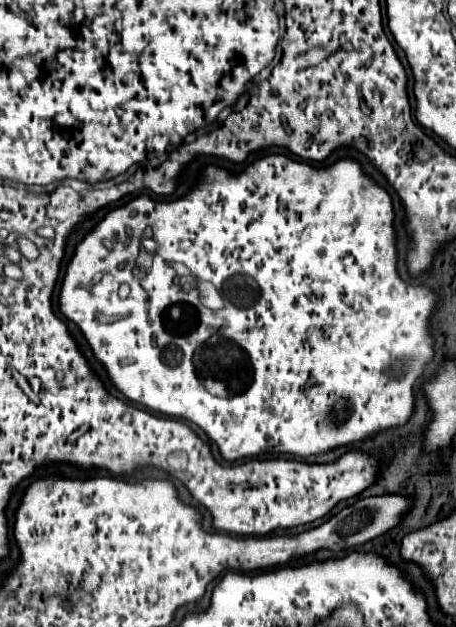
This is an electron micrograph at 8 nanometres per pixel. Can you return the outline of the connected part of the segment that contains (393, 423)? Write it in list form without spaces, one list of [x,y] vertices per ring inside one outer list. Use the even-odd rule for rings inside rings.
[[[280,153],[254,159],[244,171],[228,171],[218,165],[206,165],[200,171],[198,183],[186,195],[174,201],[154,201],[148,195],[140,195],[126,205],[108,211],[102,221],[98,221],[82,237],[82,241],[76,243],[74,255],[66,265],[66,275],[58,295],[58,307],[60,313],[68,321],[74,321],[82,331],[96,361],[100,361],[106,369],[110,383],[126,399],[144,405],[160,415],[186,419],[198,425],[208,435],[208,439],[216,443],[218,453],[224,461],[238,461],[240,457],[260,457],[264,453],[288,453],[306,459],[310,455],[328,453],[336,447],[372,439],[380,431],[402,427],[408,423],[416,409],[416,385],[436,353],[436,339],[430,325],[440,297],[438,291],[434,291],[426,283],[410,283],[400,277],[396,249],[398,235],[394,229],[394,219],[396,213],[390,193],[370,175],[366,175],[360,161],[352,157],[336,159],[328,167],[314,167]],[[140,249],[166,249],[166,263],[180,263],[190,271],[190,275],[176,275],[168,283],[148,283],[142,279],[134,279],[132,267]],[[200,281],[210,281],[216,285],[218,293],[224,299],[224,307],[220,311],[214,313],[212,309],[202,305],[198,293]],[[124,283],[130,287],[130,295],[122,299],[118,291]]]

